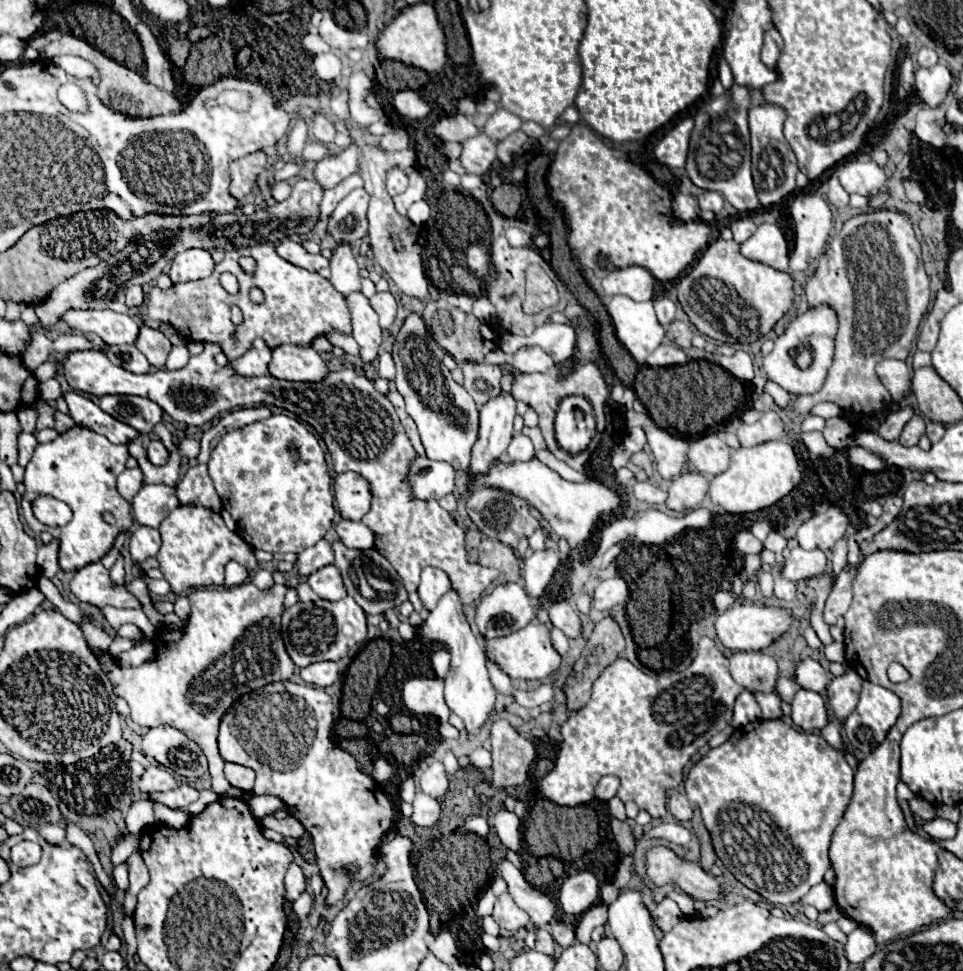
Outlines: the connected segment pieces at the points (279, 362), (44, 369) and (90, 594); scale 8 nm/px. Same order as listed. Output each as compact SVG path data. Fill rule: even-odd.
M284 344L272 352L270 374L280 380L294 382L320 382L330 370L320 354L312 346L292 346Z
M52 362L42 364L42 366L38 366L38 370L36 370L34 374L36 374L38 382L46 382L48 378L54 378L54 376L56 376L56 366L54 366Z
M90 562L74 572L70 590L92 606L116 606L116 608L140 608L140 602L126 592L124 586L116 586L110 580L108 570L100 562Z

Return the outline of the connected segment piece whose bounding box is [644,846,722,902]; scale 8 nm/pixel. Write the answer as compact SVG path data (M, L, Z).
M668 846L646 848L646 876L654 886L676 884L694 900L716 900L722 896L718 880L698 864L678 856Z

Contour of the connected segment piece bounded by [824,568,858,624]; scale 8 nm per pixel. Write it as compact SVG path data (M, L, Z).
M848 568L848 570L842 570L838 580L834 582L832 590L830 590L830 596L826 600L826 608L824 608L824 620L826 624L836 624L836 618L842 616L850 602L852 602L852 580L856 576L858 568Z

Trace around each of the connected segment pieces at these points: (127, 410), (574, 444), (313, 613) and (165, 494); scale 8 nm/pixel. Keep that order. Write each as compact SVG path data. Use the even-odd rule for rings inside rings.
M102 396L98 406L120 422L134 426L142 434L150 434L152 426L162 420L162 408L142 396Z
M568 396L556 412L556 442L570 454L586 450L596 432L592 406L584 396Z
M342 598L338 602L296 602L292 608L284 610L280 632L284 646L296 668L310 666L314 662L332 660L338 662L348 656L348 652L366 642L366 612L352 600Z
M144 484L132 500L132 512L138 524L158 528L170 510L180 506L176 488L166 484Z

